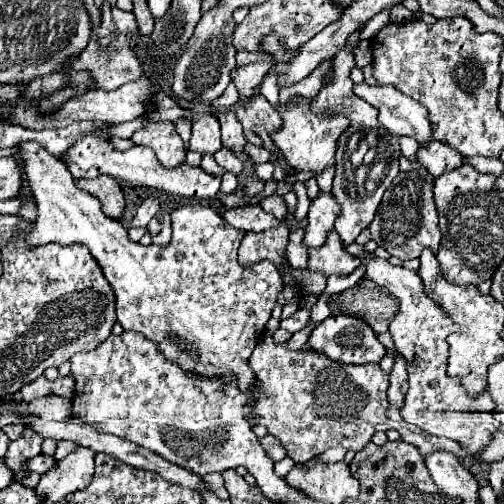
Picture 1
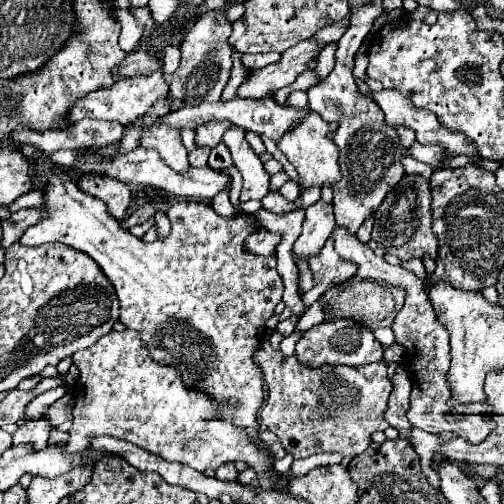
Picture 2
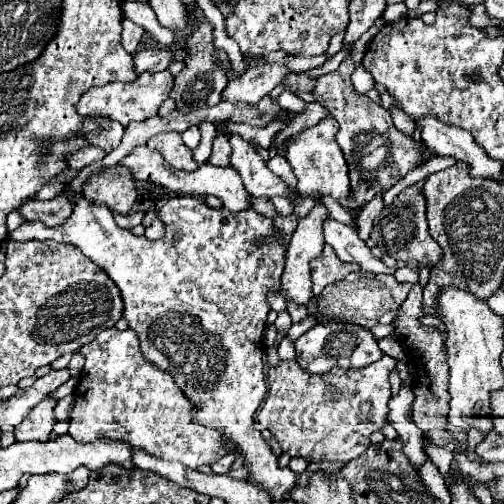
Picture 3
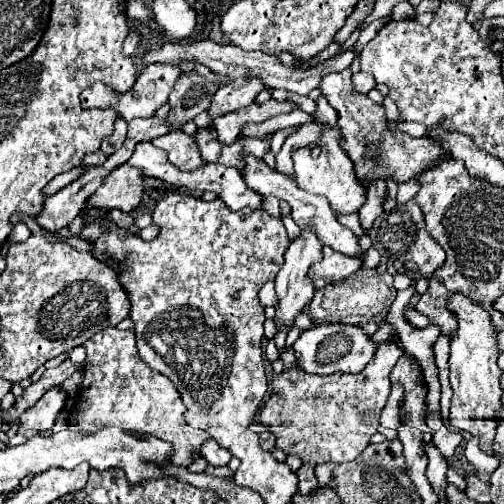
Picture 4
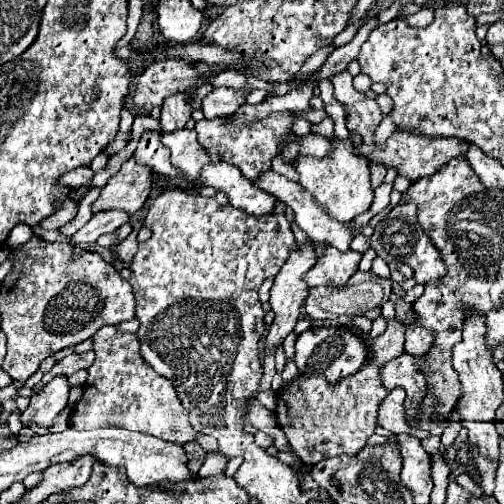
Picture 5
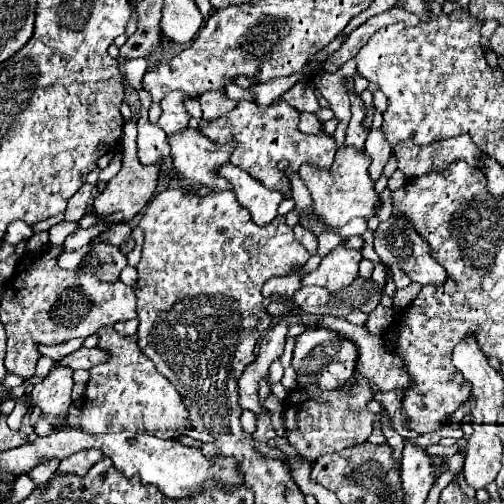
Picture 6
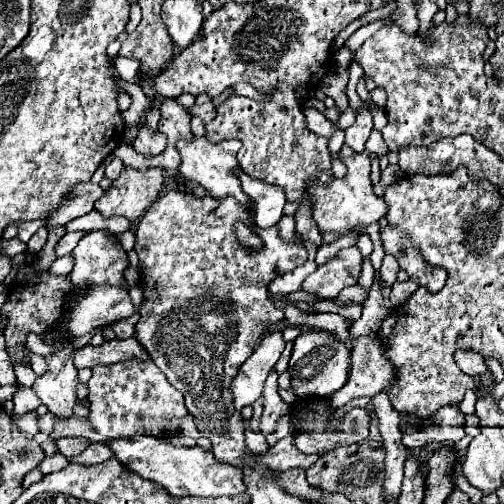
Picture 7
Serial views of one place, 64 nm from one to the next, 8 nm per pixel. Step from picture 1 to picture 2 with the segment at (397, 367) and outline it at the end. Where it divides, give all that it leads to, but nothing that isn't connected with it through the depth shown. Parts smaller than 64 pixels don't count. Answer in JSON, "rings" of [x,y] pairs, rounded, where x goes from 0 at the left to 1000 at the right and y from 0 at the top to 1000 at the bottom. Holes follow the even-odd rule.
{"rings":[[[802,726],[786,730],[786,742],[778,750],[778,778],[774,778],[774,794],[770,794],[770,813],[762,821],[762,829],[794,857],[794,869],[810,869],[813,857],[813,837],[806,829],[810,817],[810,798],[813,798],[813,750],[802,734]]]}

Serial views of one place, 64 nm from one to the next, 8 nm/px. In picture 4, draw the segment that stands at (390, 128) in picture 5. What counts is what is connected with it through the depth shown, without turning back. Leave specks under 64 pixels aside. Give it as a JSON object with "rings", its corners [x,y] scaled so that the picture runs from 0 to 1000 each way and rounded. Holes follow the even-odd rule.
{"rings":[[[774,242],[774,250],[778,250],[778,254],[792,256],[798,262],[806,262],[823,274],[841,268],[843,262],[839,262],[839,256],[847,256],[839,246],[823,242],[798,242],[798,244]]]}

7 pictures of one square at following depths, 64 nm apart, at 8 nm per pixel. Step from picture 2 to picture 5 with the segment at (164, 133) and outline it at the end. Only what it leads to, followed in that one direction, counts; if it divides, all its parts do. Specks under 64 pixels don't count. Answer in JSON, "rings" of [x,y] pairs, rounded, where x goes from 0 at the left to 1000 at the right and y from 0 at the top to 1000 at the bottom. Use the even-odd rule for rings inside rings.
{"rings":[[[361,254],[337,266],[325,266],[317,282],[337,294],[337,317],[349,333],[357,333],[373,353],[389,353],[401,329],[433,321],[437,310],[413,310],[409,298],[393,286],[389,262]]]}

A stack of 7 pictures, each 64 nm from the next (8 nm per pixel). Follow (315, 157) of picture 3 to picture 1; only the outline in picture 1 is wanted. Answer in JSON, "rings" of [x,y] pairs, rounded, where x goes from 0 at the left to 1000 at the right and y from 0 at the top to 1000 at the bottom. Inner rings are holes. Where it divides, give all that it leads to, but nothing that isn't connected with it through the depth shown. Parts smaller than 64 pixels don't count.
{"rings":[[[595,194],[583,210],[563,210],[556,206],[548,214],[556,222],[560,246],[552,262],[540,266],[540,278],[556,294],[556,302],[567,310],[567,321],[583,329],[595,341],[623,341],[635,345],[647,329],[663,325],[663,302],[667,302],[667,282],[675,274],[675,262],[690,250],[690,238],[683,230],[643,230],[627,226],[615,214],[611,194]]]}

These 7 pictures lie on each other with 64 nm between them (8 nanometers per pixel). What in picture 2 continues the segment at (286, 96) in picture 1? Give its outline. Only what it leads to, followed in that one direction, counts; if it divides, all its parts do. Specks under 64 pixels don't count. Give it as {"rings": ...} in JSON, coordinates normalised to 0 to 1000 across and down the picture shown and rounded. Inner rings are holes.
{"rings":[[[659,87],[659,91],[643,95],[639,111],[631,111],[631,127],[623,135],[623,147],[627,147],[627,163],[623,167],[643,159],[659,143],[659,135],[663,135],[663,103],[667,103],[667,91]]]}

